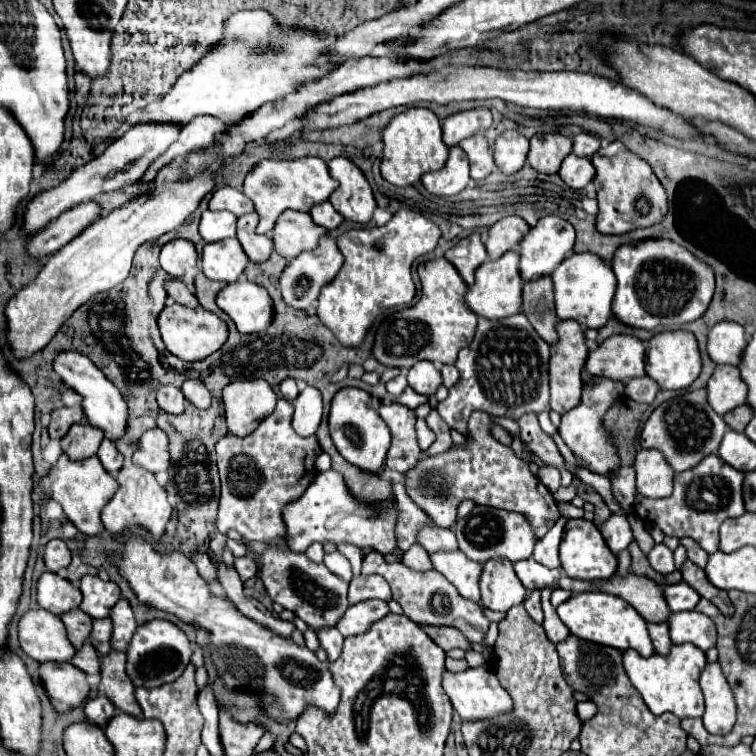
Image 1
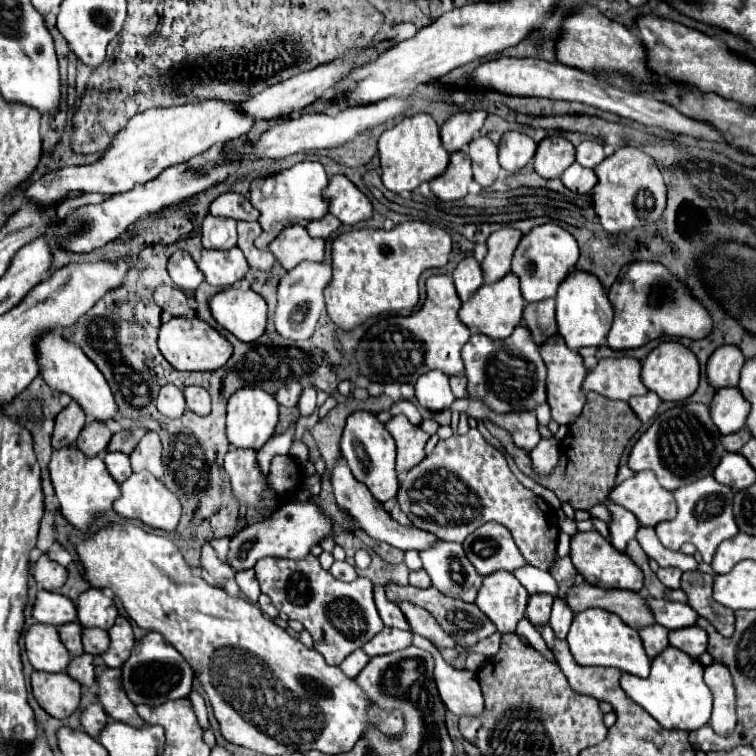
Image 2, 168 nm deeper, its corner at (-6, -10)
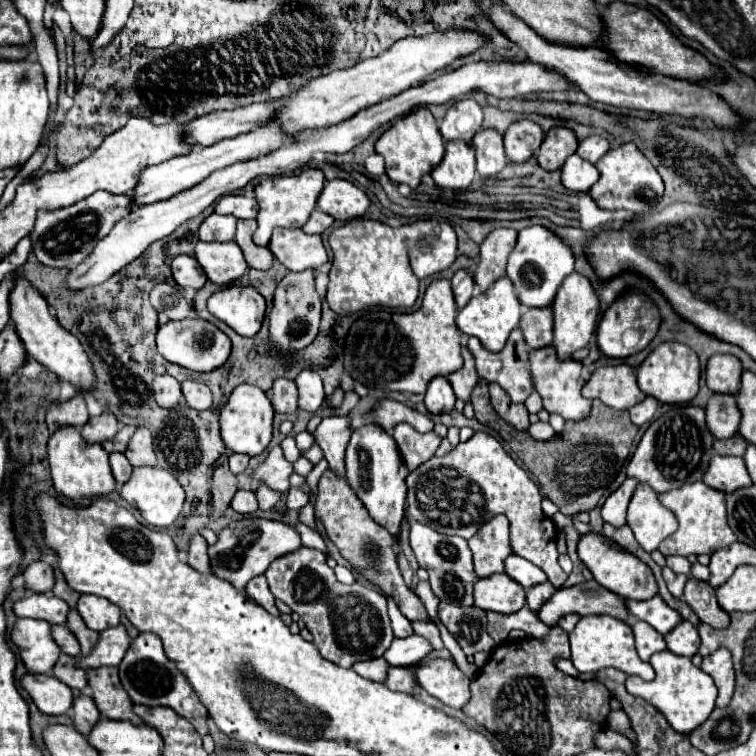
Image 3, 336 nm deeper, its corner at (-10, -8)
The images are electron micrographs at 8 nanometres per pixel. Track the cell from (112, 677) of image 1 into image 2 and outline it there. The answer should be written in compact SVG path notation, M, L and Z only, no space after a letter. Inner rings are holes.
M99 664L95 668L97 682L99 682L99 702L103 704L105 712L119 722L131 724L135 728L143 726L141 716L135 710L135 704L127 698L123 686L121 686L121 670L109 668L105 664Z

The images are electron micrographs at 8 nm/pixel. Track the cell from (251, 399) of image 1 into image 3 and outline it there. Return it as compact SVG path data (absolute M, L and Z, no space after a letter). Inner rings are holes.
M239 384L227 404L221 408L219 414L219 426L221 426L221 438L227 450L247 456L259 456L271 442L271 430L273 430L273 408L265 392L251 384Z

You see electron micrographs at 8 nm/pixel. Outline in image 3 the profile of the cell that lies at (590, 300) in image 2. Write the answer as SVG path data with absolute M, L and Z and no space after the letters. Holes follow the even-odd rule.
M573 272L571 276L567 276L567 280L563 280L553 300L553 348L559 360L567 360L575 350L587 346L597 328L597 316L599 316L599 300L595 296L591 282L585 276Z

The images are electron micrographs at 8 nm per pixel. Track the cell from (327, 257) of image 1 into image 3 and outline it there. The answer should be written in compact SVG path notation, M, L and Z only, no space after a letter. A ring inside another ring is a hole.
M313 270L303 272L289 272L277 286L275 298L273 298L273 310L269 314L269 336L275 346L273 350L279 352L297 352L309 346L317 332L321 322L321 298L315 290Z

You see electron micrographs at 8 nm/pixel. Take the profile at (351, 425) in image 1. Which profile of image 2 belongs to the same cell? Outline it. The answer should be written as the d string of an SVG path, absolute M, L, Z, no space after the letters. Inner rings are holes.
M357 410L347 418L341 436L341 456L347 460L353 476L363 482L379 502L387 502L397 496L399 482L395 476L395 440L377 416Z

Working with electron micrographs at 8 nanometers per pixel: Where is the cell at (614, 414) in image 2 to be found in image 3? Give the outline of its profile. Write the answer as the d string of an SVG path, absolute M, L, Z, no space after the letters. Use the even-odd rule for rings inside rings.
M479 378L471 394L471 404L475 408L475 418L495 430L513 452L525 462L525 466L539 480L541 490L559 508L561 514L573 516L579 512L589 512L597 506L601 496L607 492L611 482L623 468L631 444L637 434L637 426L631 424L627 412L611 410L603 402L593 400L591 414L581 422L565 422L565 428L549 440L535 440L527 430L515 430L511 424L501 420L489 404L489 382Z

